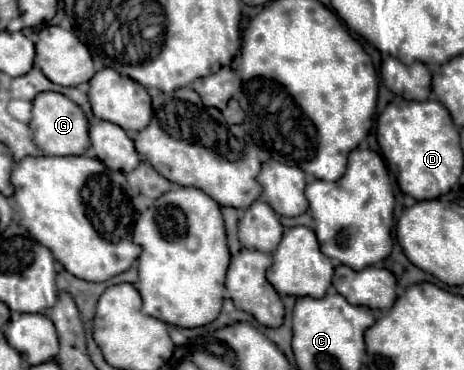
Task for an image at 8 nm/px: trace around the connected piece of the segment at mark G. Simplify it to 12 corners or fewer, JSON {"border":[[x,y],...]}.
{"border":[[60,93],[32,101],[30,129],[46,155],[84,155],[82,109]]}

